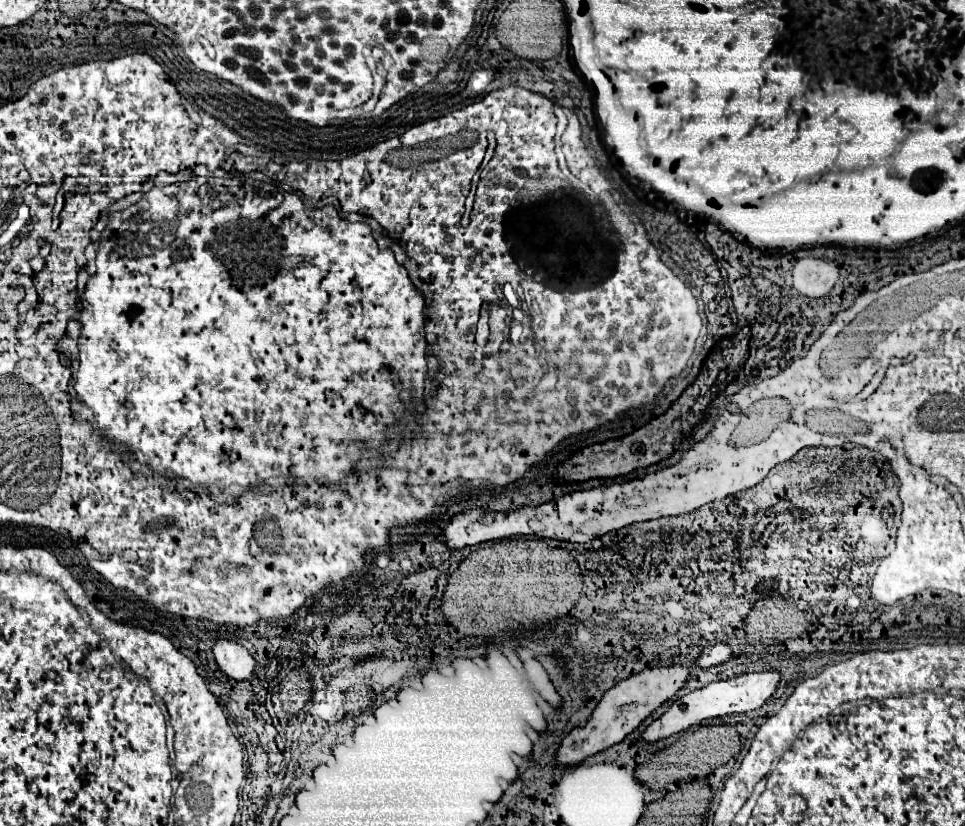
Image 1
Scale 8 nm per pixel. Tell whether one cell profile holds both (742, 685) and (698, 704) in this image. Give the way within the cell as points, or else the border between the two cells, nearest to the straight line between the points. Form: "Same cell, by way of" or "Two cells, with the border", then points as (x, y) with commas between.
Same cell, by way of (721, 702)

